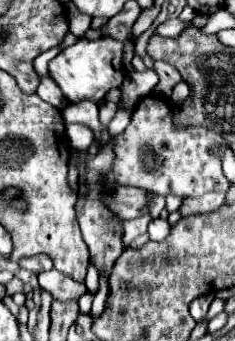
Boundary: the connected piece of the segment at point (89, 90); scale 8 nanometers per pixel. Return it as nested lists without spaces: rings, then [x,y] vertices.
[[[112,38],[98,40],[78,40],[74,46],[64,48],[56,58],[48,64],[50,78],[60,86],[64,98],[72,104],[82,100],[100,102],[110,88],[118,88],[126,78],[126,70],[122,66],[122,42]]]

